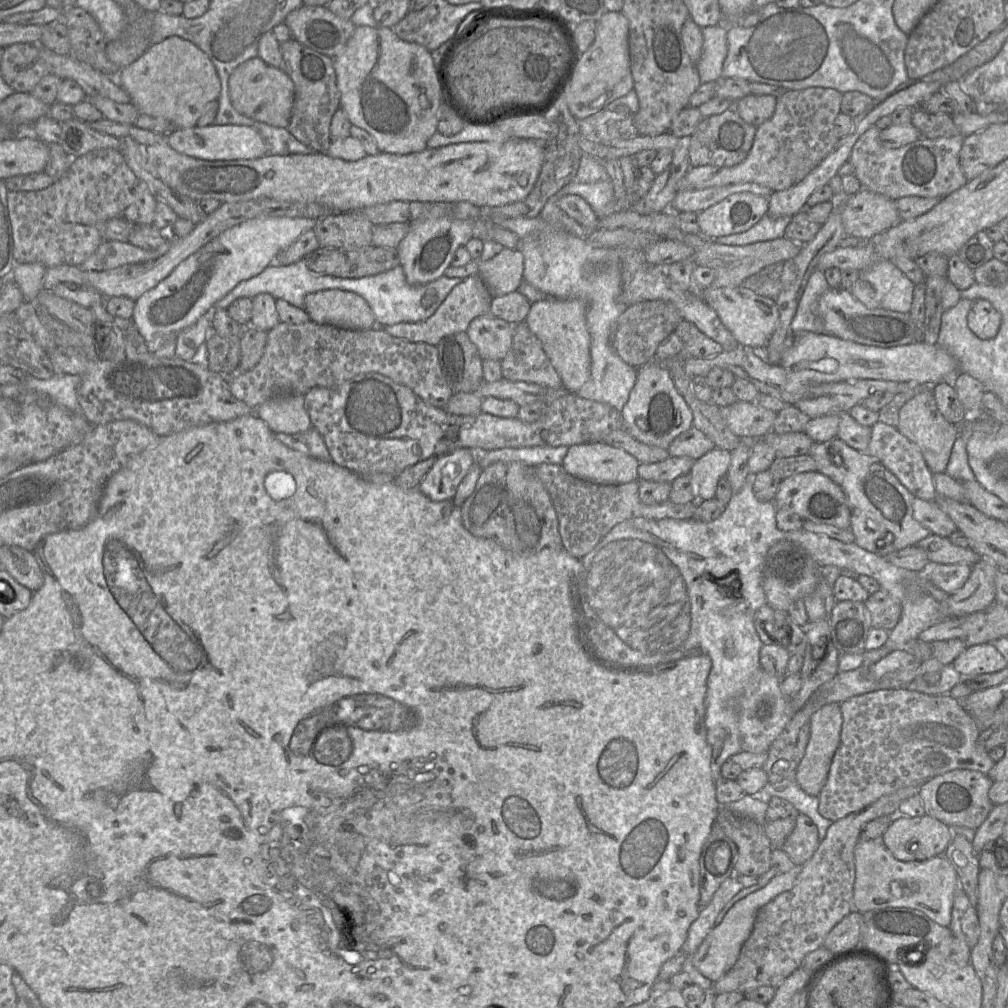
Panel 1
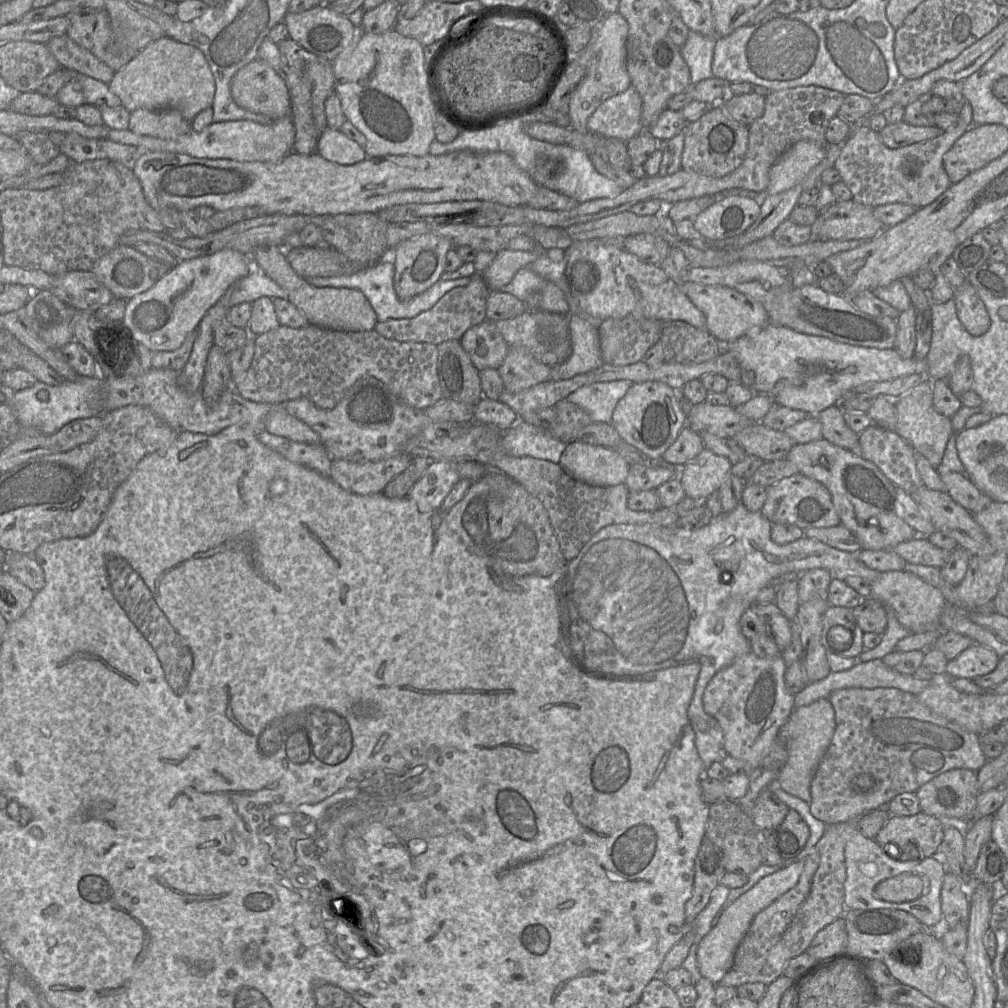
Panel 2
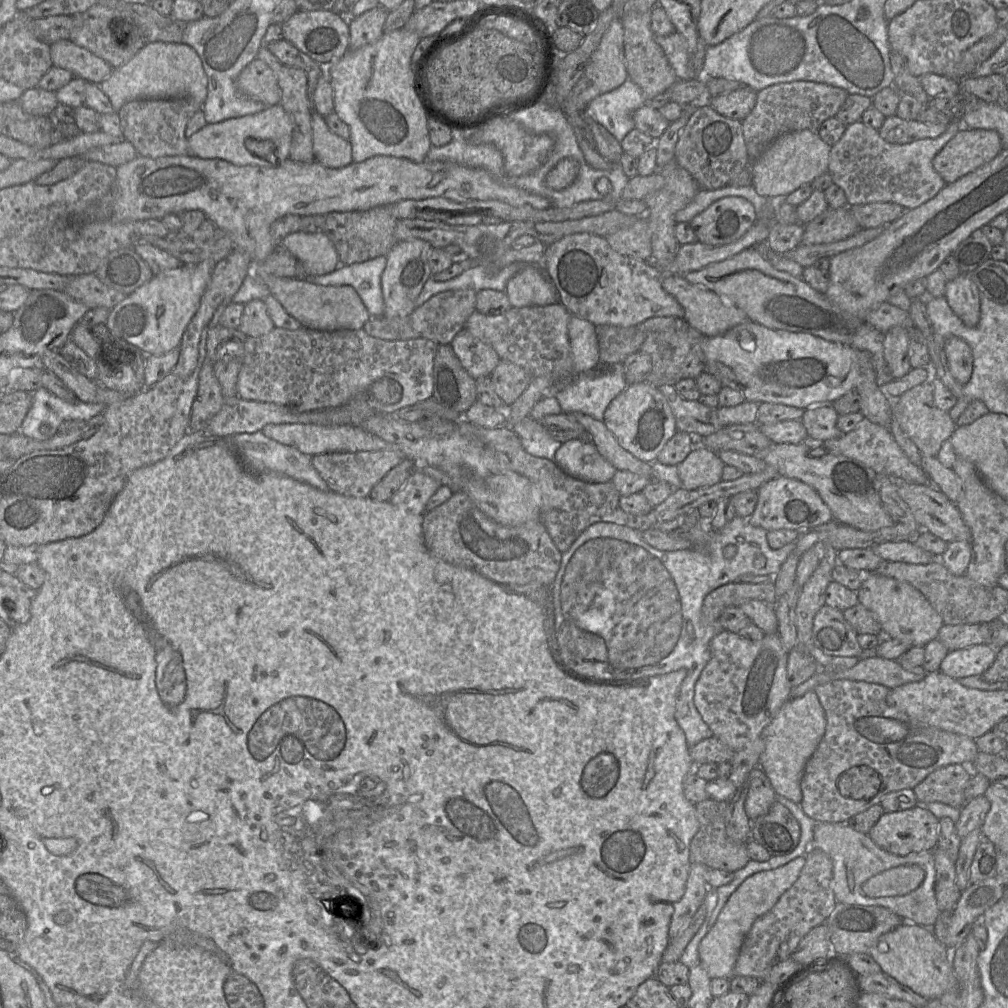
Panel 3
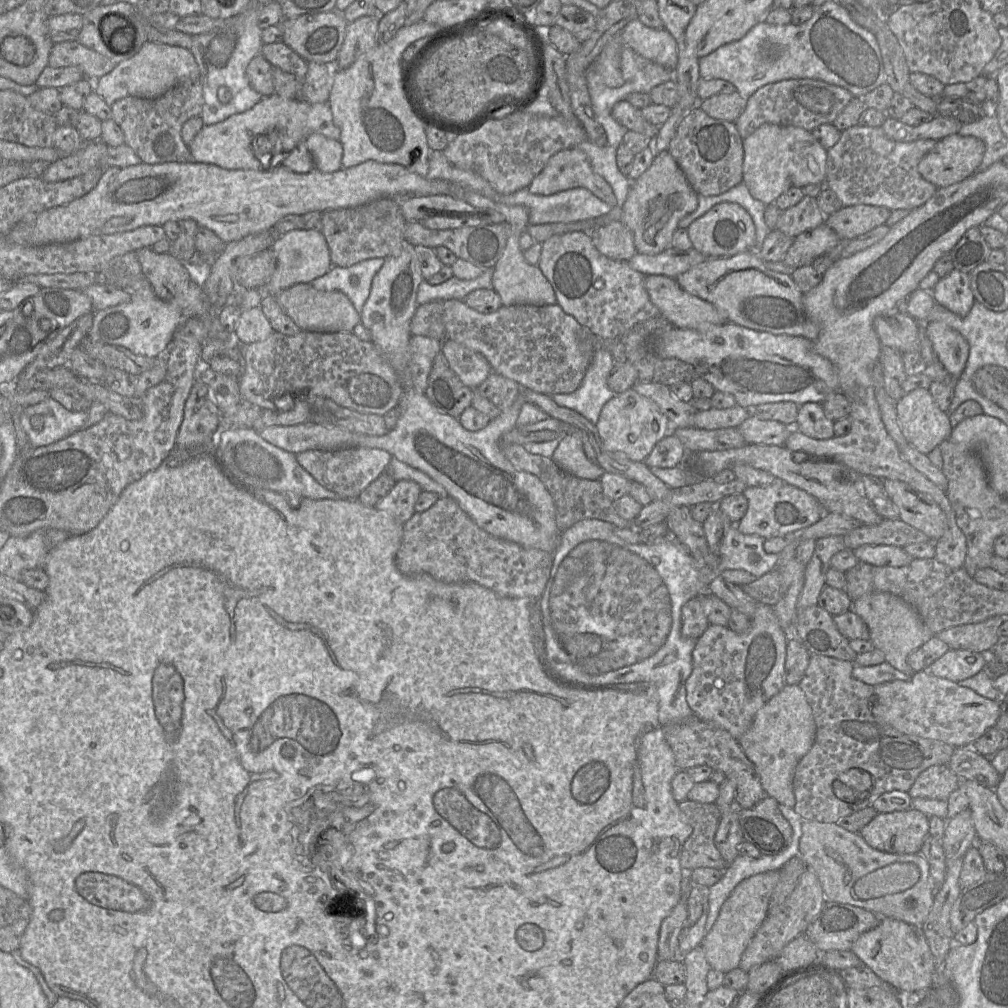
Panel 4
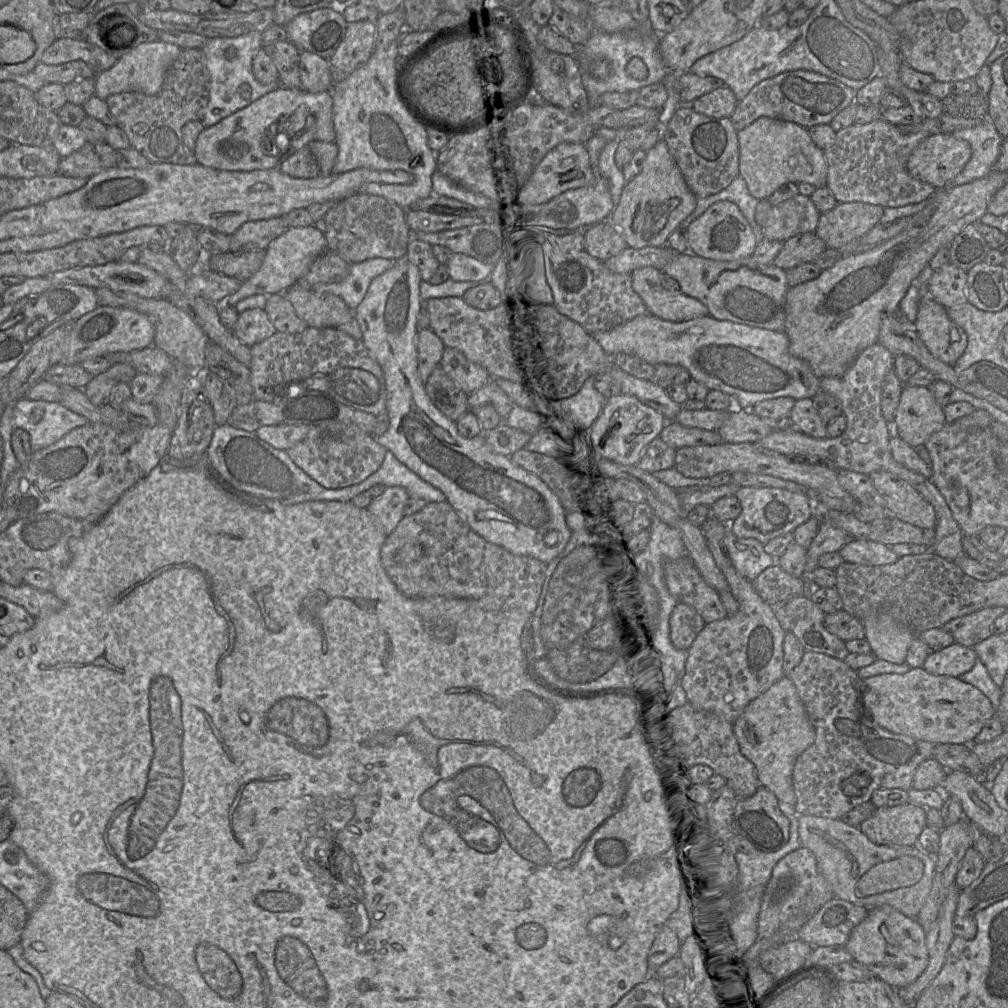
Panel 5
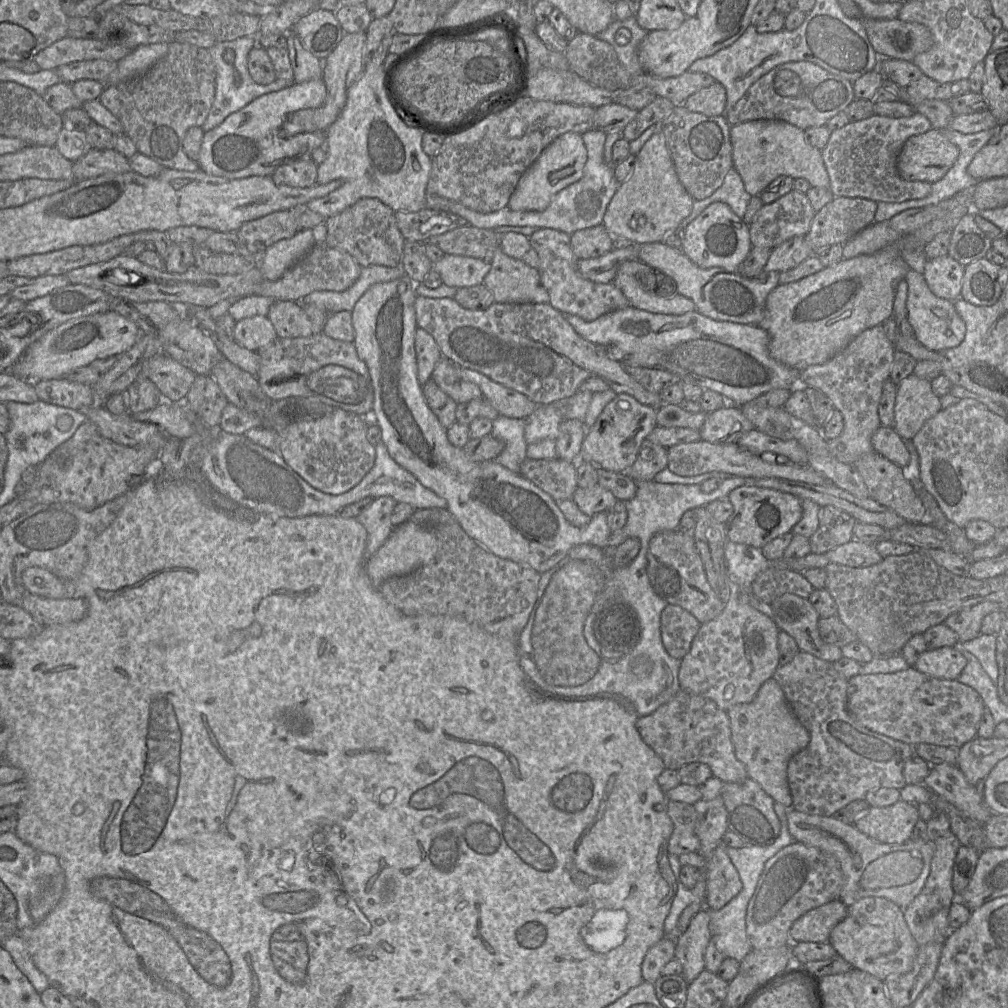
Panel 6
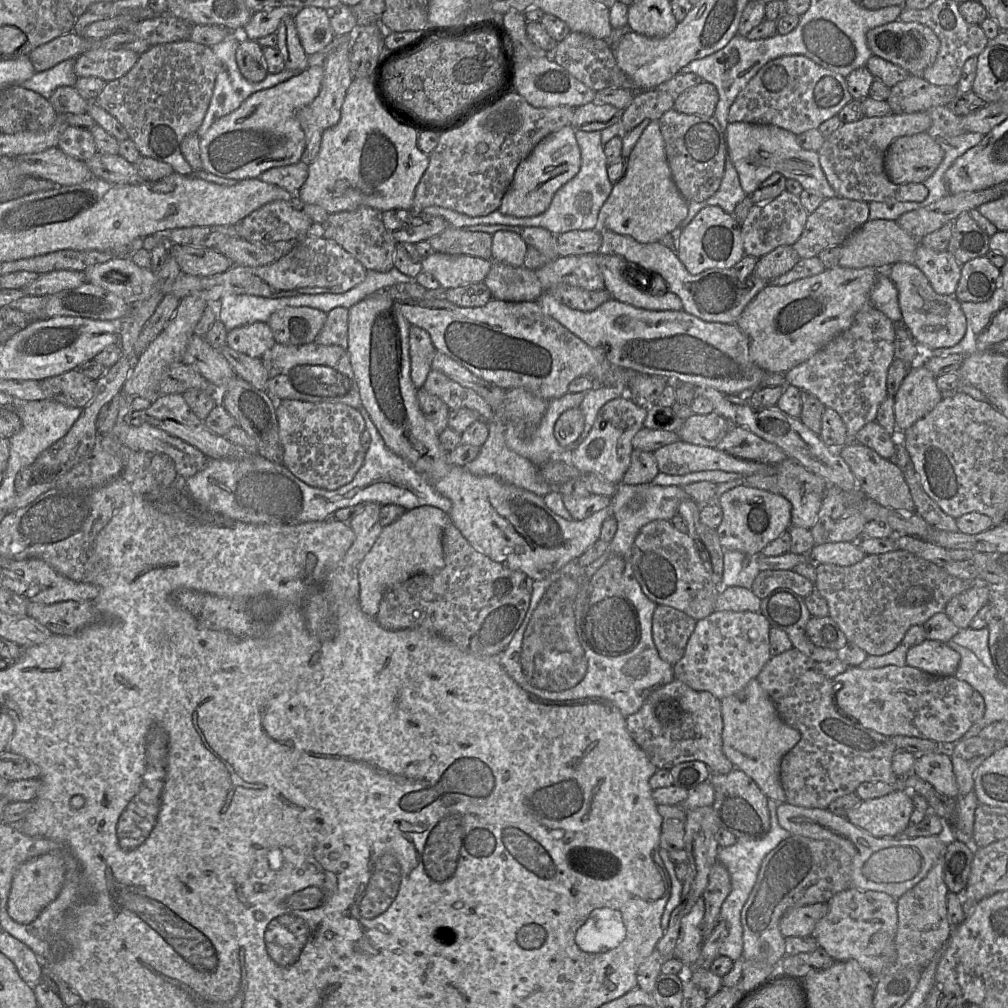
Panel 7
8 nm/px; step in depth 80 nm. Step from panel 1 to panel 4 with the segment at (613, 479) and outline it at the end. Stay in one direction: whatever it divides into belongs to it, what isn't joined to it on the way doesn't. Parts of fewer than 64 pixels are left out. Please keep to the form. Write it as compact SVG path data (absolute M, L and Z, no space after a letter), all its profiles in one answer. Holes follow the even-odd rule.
M565 432L561 436L551 459L561 469L578 478L599 480L605 473L598 463L587 458L581 439L573 432Z

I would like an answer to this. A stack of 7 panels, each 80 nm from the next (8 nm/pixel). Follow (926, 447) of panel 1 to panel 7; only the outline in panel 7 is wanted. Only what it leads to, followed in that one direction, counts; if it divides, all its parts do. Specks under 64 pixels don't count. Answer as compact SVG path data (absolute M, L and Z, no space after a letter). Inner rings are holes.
M918 362L903 379L894 396L896 428L903 432L930 413L942 400L936 376Z

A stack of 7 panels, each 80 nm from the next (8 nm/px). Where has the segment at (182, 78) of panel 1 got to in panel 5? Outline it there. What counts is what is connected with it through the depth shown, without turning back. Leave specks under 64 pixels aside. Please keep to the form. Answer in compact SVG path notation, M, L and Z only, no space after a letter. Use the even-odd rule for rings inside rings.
M160 40L140 44L119 58L113 67L96 74L94 77L95 95L105 101L110 95L122 92L156 94L163 84L166 71L179 57L181 51L179 46Z

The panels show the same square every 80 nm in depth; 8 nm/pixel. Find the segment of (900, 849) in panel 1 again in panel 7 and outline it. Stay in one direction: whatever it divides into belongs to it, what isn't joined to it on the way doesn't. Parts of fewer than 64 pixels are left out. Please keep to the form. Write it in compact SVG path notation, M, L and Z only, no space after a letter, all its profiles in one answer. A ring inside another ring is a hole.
M894 790L885 796L861 801L845 818L875 837L896 837L910 825L914 809L906 792Z

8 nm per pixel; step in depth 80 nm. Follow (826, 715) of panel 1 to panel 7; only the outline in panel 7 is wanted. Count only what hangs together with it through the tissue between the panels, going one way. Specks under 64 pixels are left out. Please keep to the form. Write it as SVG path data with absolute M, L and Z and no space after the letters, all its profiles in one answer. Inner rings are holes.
M756 679L750 680L737 693L720 700L723 720L722 749L725 756L751 777L763 794L784 803L786 795L780 780L783 756L800 740L800 732L787 725L778 715L776 707Z

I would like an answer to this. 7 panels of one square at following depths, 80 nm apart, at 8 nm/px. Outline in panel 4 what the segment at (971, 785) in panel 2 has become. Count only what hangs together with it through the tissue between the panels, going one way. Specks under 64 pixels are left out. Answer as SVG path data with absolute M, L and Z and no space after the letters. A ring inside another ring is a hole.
M934 765L923 771L911 789L911 798L928 798L946 800L950 794L959 788L961 779L948 765Z

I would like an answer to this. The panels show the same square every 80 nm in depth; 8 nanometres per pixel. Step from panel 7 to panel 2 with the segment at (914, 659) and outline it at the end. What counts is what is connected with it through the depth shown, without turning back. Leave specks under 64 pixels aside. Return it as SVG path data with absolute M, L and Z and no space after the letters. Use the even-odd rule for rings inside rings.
M974 643L955 658L948 660L945 672L952 678L973 679L992 672L999 659L993 649Z

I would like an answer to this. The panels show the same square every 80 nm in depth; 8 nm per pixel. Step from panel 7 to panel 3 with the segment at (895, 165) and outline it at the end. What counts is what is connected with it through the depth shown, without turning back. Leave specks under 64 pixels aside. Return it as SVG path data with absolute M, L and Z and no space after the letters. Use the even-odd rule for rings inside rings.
M962 129L938 152L932 164L949 184L985 165L1002 150L996 131Z

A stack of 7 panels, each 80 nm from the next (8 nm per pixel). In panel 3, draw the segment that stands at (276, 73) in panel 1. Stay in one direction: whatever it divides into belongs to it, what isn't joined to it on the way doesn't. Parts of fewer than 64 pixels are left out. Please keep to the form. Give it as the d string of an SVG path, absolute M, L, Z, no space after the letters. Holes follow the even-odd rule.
M258 57L240 72L236 87L244 96L267 107L281 102L281 90L274 72Z

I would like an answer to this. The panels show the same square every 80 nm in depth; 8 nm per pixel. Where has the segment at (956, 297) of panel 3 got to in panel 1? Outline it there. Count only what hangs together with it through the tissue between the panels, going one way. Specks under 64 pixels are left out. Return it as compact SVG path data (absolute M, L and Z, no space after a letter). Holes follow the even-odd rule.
M975 300L967 316L969 329L980 339L994 338L1001 325L1001 315L986 300Z

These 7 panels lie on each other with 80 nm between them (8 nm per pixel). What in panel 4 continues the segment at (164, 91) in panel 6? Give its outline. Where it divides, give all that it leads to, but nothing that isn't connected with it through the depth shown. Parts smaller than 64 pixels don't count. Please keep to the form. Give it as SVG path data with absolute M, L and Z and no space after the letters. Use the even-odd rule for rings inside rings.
M201 76L196 81L184 81L157 98L127 96L114 102L110 108L113 119L122 129L125 143L146 164L165 162L196 162L181 135L184 123L200 116L204 105Z

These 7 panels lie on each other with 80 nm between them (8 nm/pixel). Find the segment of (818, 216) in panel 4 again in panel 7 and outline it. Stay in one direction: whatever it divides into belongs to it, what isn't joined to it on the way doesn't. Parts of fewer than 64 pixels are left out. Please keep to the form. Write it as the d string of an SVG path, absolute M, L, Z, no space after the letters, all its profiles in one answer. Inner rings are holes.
M786 190L768 202L754 204L741 223L745 255L761 258L779 246L793 245L803 232L808 215L799 196Z

